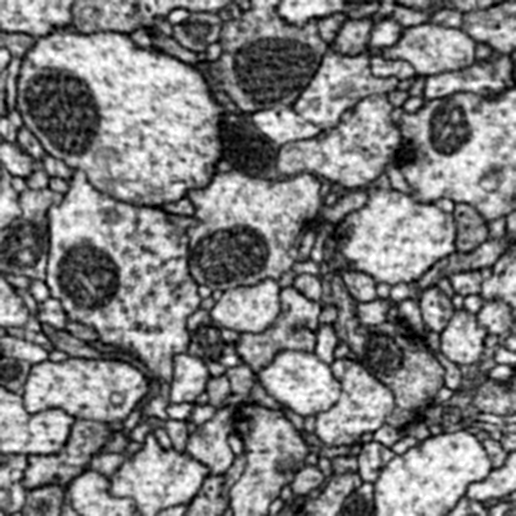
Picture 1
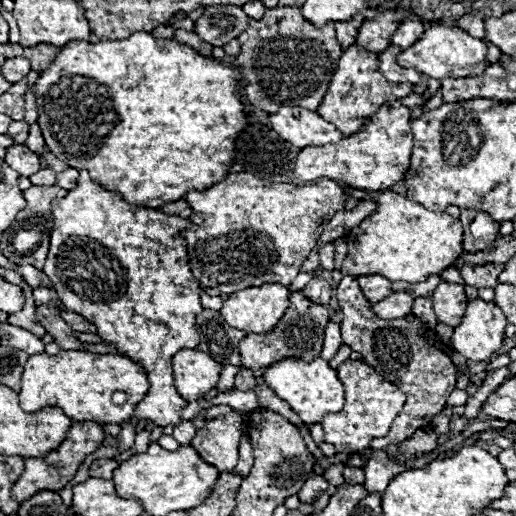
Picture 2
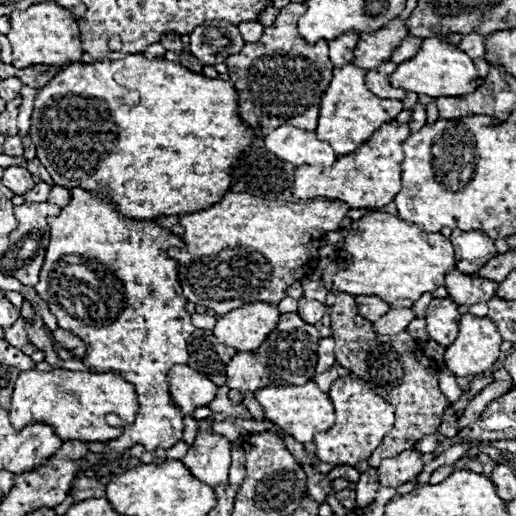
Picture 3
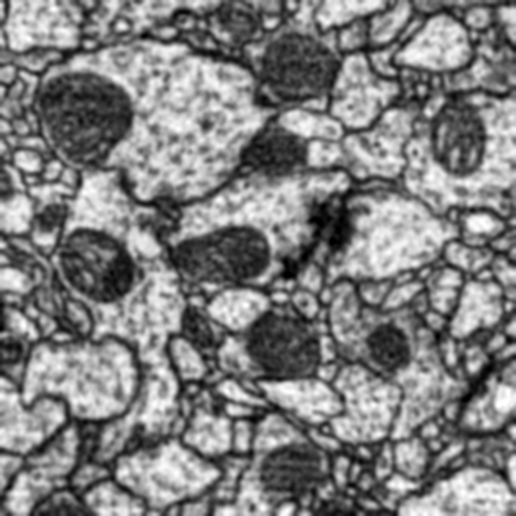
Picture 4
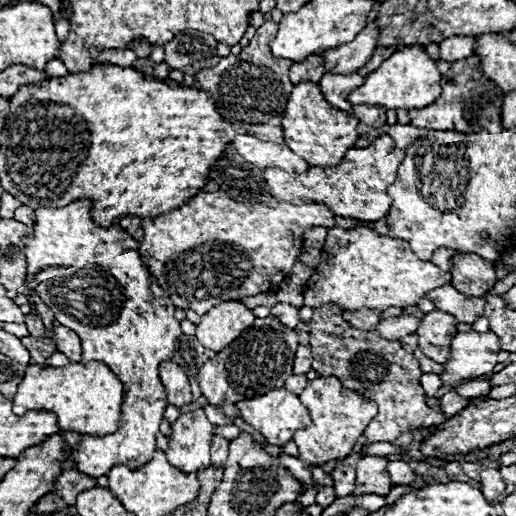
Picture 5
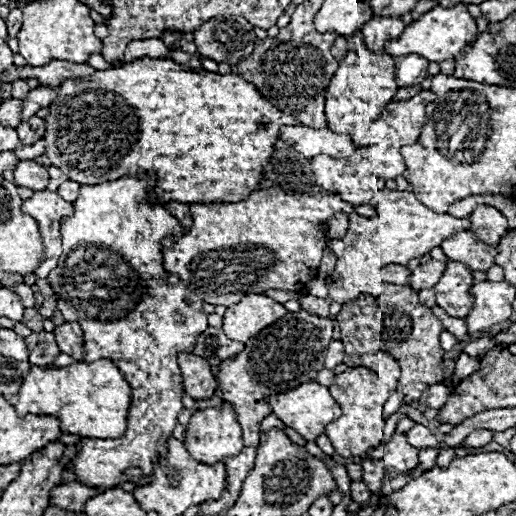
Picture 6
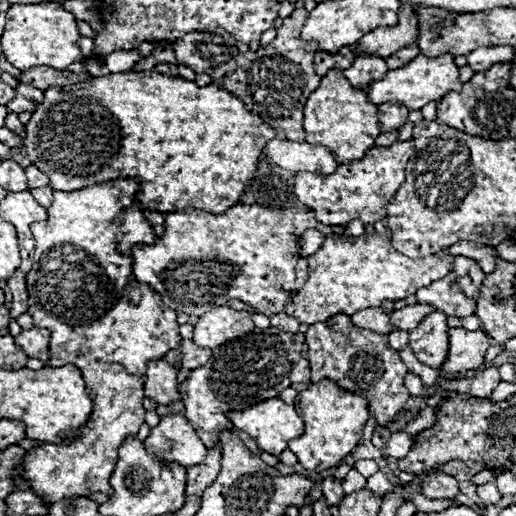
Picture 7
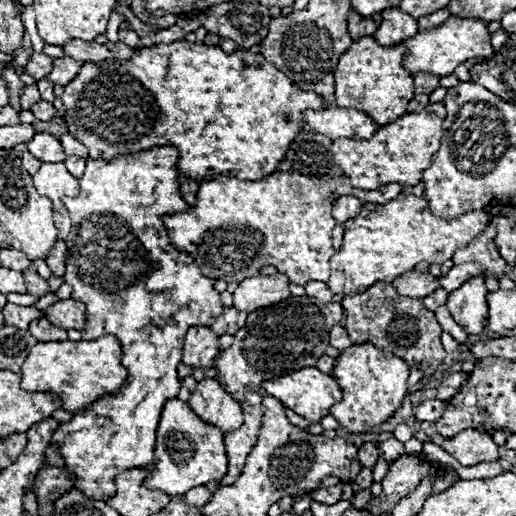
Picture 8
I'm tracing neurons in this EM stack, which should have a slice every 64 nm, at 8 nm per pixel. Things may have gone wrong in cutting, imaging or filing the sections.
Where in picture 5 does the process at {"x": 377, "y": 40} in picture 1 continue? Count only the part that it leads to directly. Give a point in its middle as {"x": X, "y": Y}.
{"x": 381, "y": 55}

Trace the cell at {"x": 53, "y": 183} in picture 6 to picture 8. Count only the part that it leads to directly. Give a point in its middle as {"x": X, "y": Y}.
{"x": 72, "y": 145}

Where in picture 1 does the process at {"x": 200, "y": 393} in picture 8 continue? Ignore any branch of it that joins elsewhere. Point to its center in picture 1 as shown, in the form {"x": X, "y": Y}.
{"x": 209, "y": 445}

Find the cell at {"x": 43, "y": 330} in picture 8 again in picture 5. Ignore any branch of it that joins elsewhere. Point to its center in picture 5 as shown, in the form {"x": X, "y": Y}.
{"x": 41, "y": 349}

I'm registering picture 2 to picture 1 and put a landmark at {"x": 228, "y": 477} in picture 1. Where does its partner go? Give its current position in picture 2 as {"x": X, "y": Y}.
{"x": 234, "y": 479}

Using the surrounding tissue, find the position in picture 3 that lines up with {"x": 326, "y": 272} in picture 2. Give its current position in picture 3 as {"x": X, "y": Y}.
{"x": 318, "y": 291}

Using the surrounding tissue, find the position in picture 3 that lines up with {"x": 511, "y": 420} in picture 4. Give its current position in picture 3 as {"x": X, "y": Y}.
{"x": 503, "y": 437}

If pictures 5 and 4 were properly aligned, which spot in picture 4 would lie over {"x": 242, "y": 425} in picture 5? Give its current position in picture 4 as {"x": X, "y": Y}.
{"x": 269, "y": 407}

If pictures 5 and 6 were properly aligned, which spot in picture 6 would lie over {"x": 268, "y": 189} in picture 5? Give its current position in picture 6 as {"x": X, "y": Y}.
{"x": 312, "y": 180}

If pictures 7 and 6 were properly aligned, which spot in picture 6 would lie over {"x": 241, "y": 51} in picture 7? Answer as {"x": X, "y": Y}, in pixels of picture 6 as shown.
{"x": 258, "y": 38}

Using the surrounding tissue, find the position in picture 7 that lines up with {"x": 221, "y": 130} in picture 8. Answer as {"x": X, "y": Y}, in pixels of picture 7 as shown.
{"x": 188, "y": 162}

